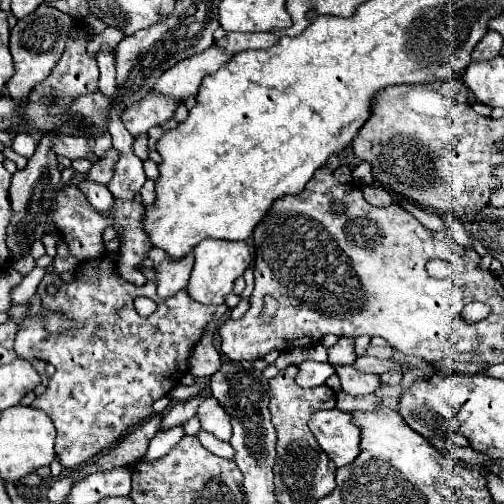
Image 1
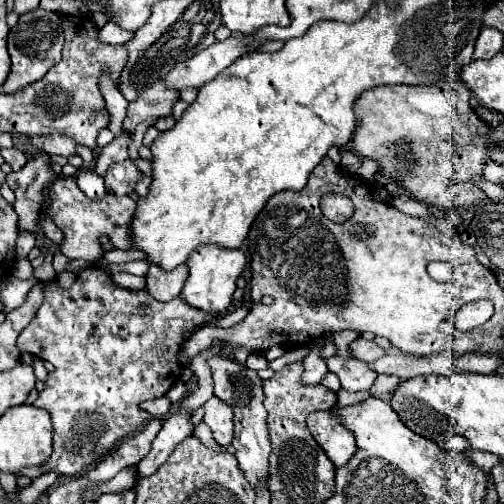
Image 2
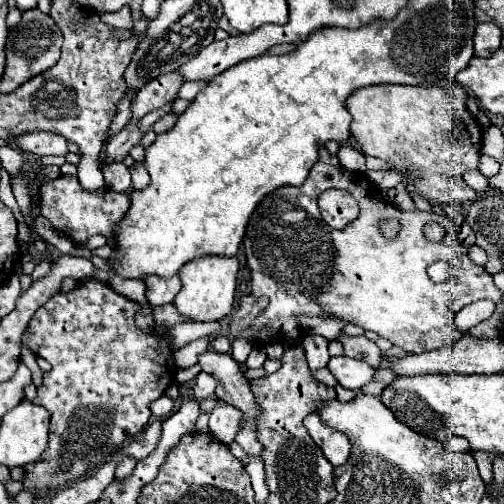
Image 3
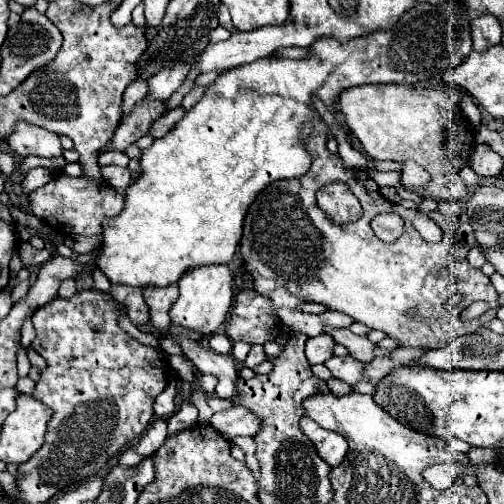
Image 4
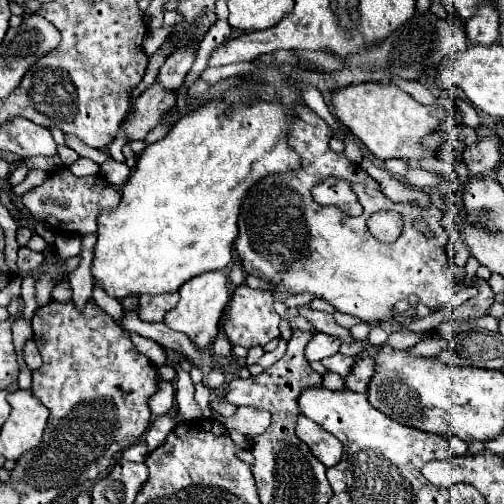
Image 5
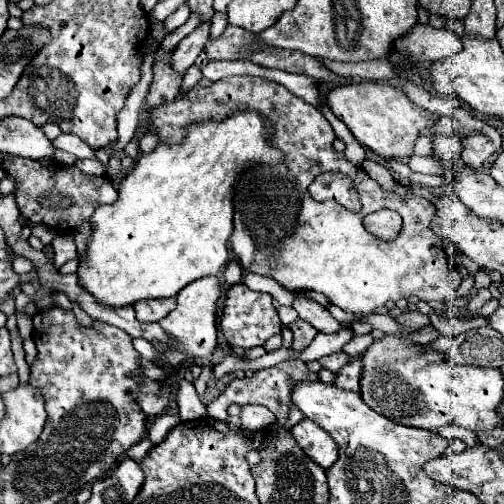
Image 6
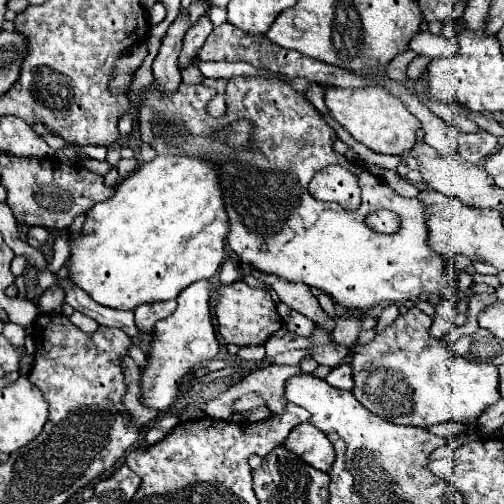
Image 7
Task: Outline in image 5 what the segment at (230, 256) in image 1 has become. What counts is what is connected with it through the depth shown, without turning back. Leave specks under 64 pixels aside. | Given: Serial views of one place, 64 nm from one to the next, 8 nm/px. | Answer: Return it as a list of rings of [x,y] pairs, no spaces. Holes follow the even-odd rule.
[[[212,270],[212,272],[204,272],[200,276],[194,276],[190,280],[186,280],[178,292],[180,292],[180,302],[164,316],[164,324],[172,330],[180,330],[180,332],[188,334],[196,342],[196,346],[208,348],[218,334],[218,324],[220,324],[222,312],[230,300],[226,272]]]

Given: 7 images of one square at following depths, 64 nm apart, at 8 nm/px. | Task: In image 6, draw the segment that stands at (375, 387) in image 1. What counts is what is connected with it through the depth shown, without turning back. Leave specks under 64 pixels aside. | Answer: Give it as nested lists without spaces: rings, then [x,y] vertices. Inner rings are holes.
[[[336,352],[336,354],[330,354],[330,356],[320,358],[318,362],[322,364],[322,368],[328,368],[332,372],[338,372],[338,370],[342,370],[350,362],[350,356],[346,356],[344,352]]]

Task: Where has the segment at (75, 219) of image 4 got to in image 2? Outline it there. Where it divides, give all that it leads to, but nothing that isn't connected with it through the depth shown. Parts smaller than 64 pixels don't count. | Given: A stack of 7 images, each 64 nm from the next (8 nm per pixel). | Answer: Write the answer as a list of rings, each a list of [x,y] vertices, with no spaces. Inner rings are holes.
[[[58,178],[50,190],[48,216],[64,232],[66,248],[62,248],[62,254],[72,260],[85,260],[90,263],[99,260],[103,256],[102,246],[98,242],[102,234],[110,236],[116,248],[132,250],[134,248],[134,236],[132,236],[134,212],[136,212],[136,202],[128,196],[108,194],[102,202],[86,198],[84,192],[78,188],[76,178]]]

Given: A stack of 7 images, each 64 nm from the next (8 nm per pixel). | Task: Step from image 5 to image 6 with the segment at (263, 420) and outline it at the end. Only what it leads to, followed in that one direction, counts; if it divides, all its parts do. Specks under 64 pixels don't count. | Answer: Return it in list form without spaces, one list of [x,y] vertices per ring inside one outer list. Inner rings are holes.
[[[242,406],[240,412],[240,430],[262,432],[276,422],[274,414],[264,406]]]

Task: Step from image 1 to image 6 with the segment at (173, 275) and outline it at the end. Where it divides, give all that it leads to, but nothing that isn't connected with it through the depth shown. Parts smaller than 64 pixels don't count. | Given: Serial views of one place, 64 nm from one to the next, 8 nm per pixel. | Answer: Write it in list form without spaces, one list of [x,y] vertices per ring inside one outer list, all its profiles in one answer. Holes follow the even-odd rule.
[[[152,298],[134,304],[136,318],[140,322],[158,322],[174,308],[176,308],[176,298]]]

